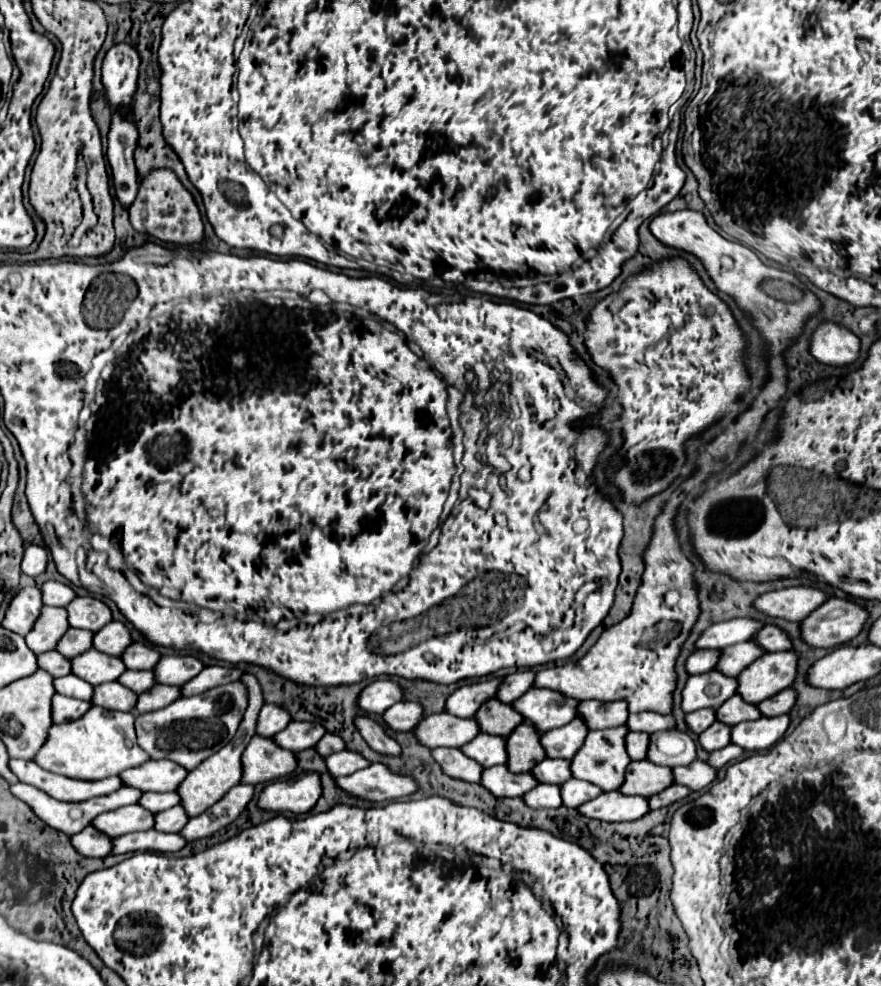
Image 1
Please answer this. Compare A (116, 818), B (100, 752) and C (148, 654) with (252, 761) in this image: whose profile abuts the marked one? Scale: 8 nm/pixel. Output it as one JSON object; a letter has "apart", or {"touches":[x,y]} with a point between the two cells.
{"A":"apart","B":"apart","C":"apart"}

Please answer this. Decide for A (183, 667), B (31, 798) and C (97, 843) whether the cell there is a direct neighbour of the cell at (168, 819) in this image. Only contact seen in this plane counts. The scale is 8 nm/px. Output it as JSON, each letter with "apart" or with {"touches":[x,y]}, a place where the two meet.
{"A":"apart","B":"apart","C":"apart"}

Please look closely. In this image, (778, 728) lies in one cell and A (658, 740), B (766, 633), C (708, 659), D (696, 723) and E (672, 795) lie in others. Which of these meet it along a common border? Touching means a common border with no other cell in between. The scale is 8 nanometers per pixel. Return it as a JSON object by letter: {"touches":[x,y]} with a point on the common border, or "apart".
{"A":"apart","B":"apart","C":"apart","D":"apart","E":"apart"}

